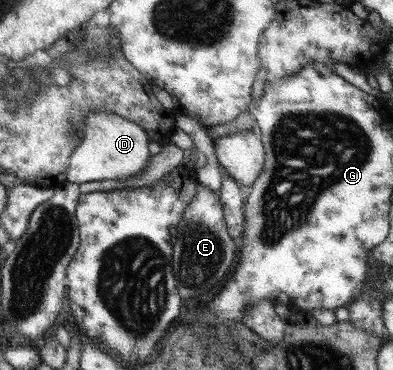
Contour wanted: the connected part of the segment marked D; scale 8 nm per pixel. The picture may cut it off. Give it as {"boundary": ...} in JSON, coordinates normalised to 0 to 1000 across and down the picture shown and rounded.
{"boundary":[[[232,300],[216,316],[214,368],[178,422],[170,492],[316,489],[359,473],[382,435],[382,384],[366,349],[336,330],[275,300]]]}

